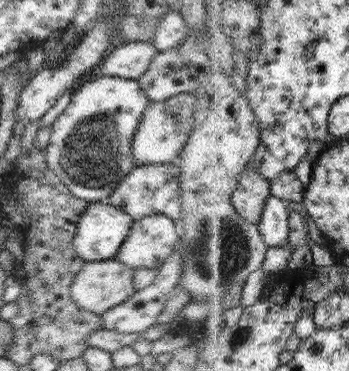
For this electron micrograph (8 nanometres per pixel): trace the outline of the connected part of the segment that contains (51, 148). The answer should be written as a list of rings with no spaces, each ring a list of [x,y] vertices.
[[[104,74],[98,79],[86,82],[81,89],[69,94],[71,100],[66,109],[58,116],[52,126],[50,142],[45,148],[47,166],[58,176],[58,180],[70,190],[74,197],[86,202],[110,204],[110,196],[135,165],[131,143],[140,118],[150,103],[146,92],[140,87],[139,80],[126,79]]]

